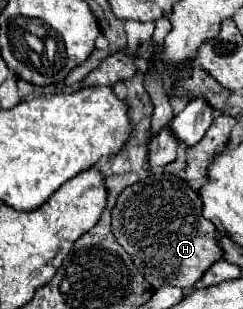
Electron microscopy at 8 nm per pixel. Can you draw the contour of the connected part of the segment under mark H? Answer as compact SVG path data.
M151 173L127 187L113 207L111 231L153 289L163 285L193 287L221 259L221 247L217 247L219 231L203 217L199 195L187 181L171 173Z

